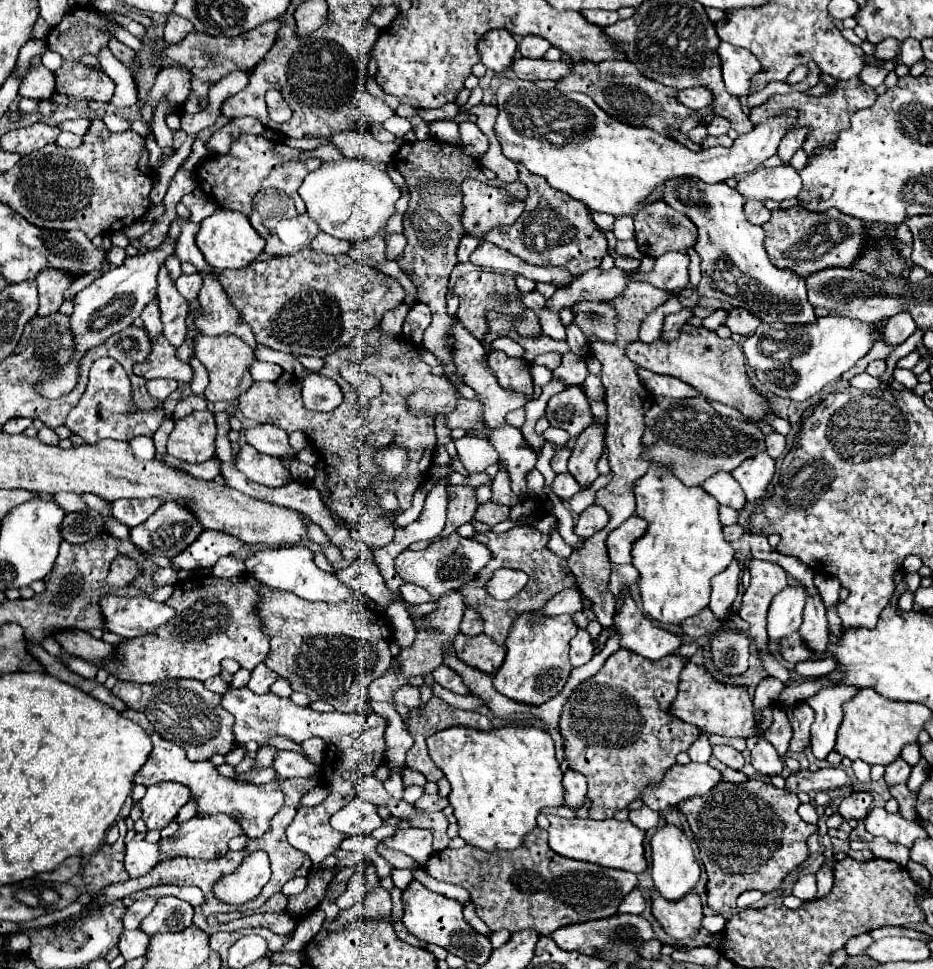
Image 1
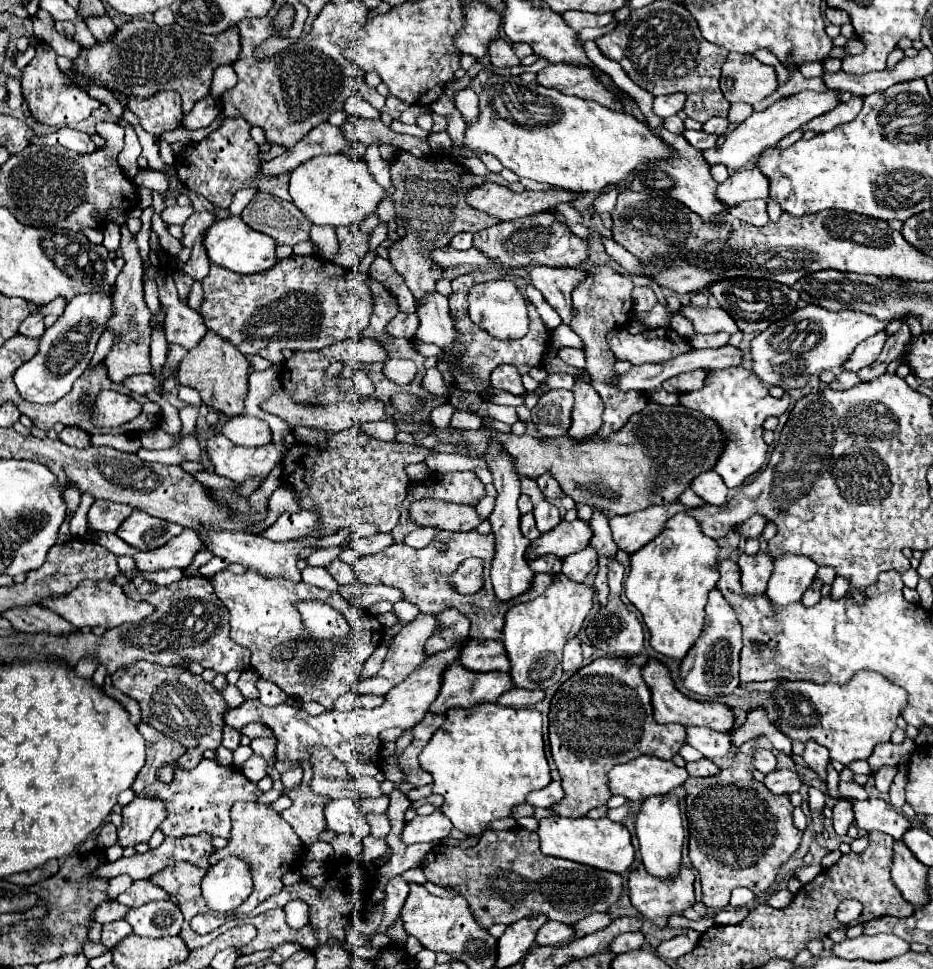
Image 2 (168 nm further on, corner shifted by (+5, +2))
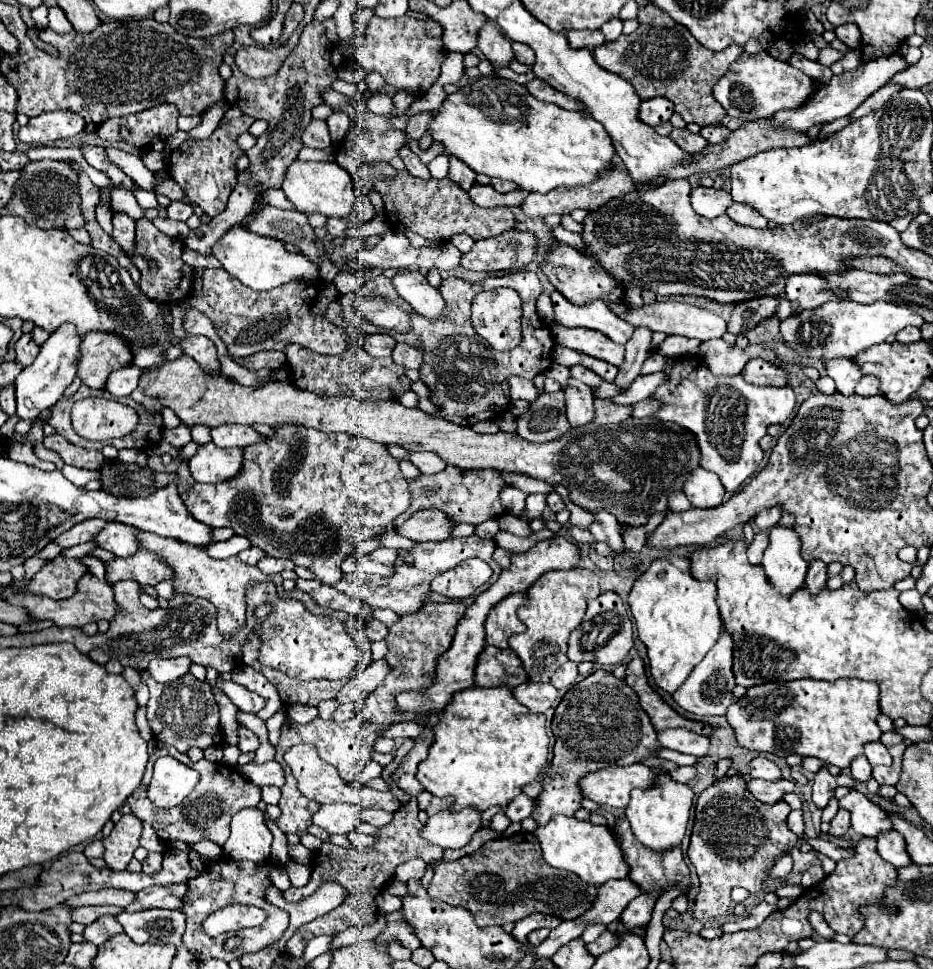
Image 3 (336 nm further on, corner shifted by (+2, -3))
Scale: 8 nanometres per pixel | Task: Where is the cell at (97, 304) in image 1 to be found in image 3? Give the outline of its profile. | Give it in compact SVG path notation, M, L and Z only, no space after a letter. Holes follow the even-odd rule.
M59 326L59 330L55 330L55 334L49 334L49 338L41 344L35 362L15 378L17 416L20 419L37 420L43 410L51 408L57 400L61 400L63 392L71 386L73 378L77 376L81 340L83 336L75 330L75 326Z

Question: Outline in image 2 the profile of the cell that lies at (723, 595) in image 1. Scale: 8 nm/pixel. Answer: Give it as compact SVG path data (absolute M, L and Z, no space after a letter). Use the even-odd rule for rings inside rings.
M712 589L706 605L706 625L702 635L698 637L696 645L688 651L684 661L680 663L680 679L688 693L704 697L704 699L718 699L724 695L734 693L738 687L738 659L742 649L742 629L736 619L734 609L722 597L718 589Z

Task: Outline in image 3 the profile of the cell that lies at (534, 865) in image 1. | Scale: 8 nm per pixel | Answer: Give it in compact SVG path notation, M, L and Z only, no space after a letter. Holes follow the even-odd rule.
M523 830L509 838L489 840L471 856L439 862L433 872L427 890L429 896L471 910L477 926L503 926L505 922L519 922L535 912L551 914L561 920L575 920L595 904L599 888L585 884L567 870L547 866L541 858L539 840Z

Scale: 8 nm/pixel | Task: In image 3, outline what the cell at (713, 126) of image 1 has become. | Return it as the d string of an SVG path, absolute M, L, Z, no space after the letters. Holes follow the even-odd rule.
M707 126L707 128L701 128L701 136L707 142L711 142L711 144L723 142L729 134L731 134L731 130L727 126Z

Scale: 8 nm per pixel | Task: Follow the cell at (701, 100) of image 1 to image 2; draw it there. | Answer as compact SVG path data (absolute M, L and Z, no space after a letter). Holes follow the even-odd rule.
M672 93L672 95L662 95L662 97L654 97L654 105L652 105L652 111L660 117L660 119L666 119L670 115L676 115L678 111L682 111L684 107L684 93Z

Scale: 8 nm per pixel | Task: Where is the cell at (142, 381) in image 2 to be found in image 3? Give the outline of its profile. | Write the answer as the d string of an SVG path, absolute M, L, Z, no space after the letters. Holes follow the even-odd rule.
M127 366L123 370L115 370L115 372L111 372L105 390L111 392L113 396L129 396L137 388L139 376L141 374L135 370L135 366Z

